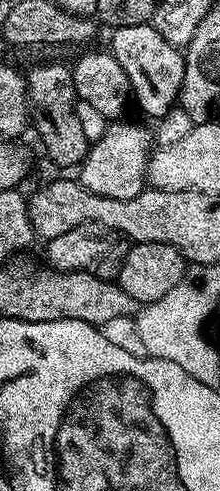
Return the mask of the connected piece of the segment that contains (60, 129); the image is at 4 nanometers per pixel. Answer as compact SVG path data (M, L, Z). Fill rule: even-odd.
M50 61L47 65L34 65L30 70L25 70L24 78L28 117L32 122L32 129L38 132L51 163L62 169L73 170L82 164L92 142L85 137L80 119L76 119L71 66L61 65L58 61Z

